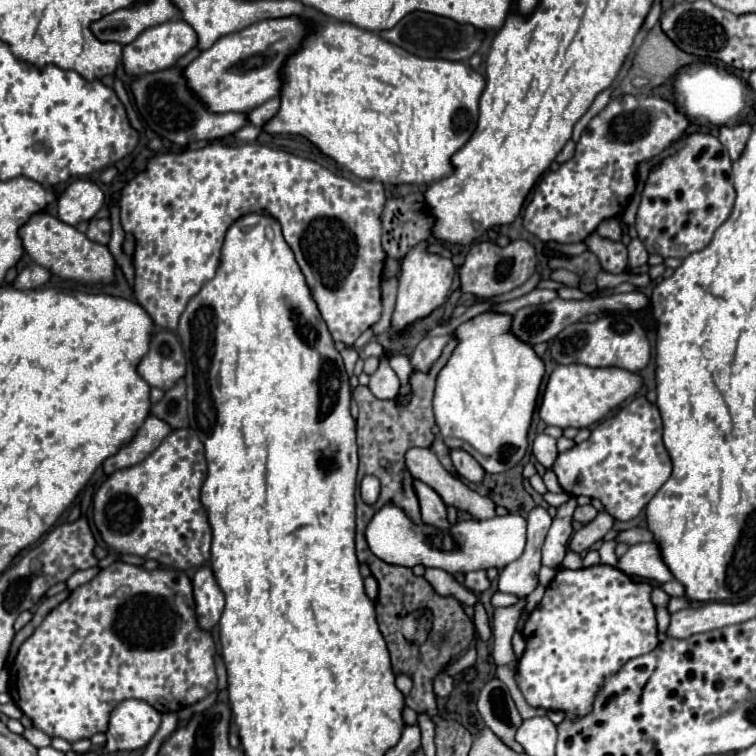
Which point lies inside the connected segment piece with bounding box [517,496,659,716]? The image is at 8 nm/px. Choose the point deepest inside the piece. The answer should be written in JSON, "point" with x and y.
{"point":[591,621]}

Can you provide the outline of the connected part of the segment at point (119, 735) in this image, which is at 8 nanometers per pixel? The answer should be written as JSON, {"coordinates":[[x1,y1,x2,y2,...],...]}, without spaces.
{"coordinates":[[125,700,111,712,105,748,109,752,139,750,149,744,159,726,161,714,153,706,143,700]]}

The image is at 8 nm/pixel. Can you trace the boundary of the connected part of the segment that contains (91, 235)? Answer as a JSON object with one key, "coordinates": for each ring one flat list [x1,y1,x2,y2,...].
{"coordinates":[[107,218,91,220,89,230,87,230,87,238,93,242,99,242,99,244,107,244,111,238,111,222]]}

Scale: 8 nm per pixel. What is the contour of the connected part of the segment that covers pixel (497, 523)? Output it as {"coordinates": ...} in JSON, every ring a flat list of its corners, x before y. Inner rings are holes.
{"coordinates":[[383,506,369,522,365,538,369,550,393,566,415,568,423,564,425,568,441,568,449,574,471,572,481,568,505,568,509,562,517,560,525,548,525,520,523,516,495,516,489,520,463,520,447,530,439,530,429,524,415,524,405,518,405,510,399,506]]}

